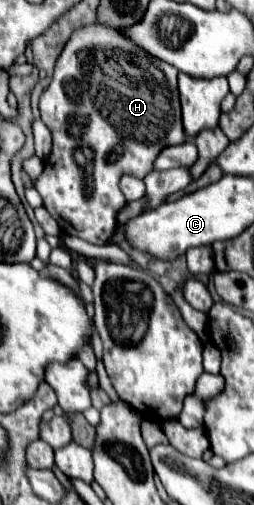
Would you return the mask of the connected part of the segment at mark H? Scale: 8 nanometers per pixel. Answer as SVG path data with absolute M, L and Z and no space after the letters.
M86 25L78 31L72 33L70 41L66 43L64 51L60 53L58 61L56 61L56 69L54 69L54 77L52 83L48 85L48 89L42 91L40 95L40 117L44 121L44 125L52 131L52 151L48 155L48 159L44 161L44 171L36 181L36 189L40 193L40 197L44 199L44 207L48 209L48 213L58 221L60 231L72 237L80 237L88 243L94 245L104 245L106 239L114 233L116 227L116 213L118 209L122 209L126 205L126 199L120 191L120 177L124 173L132 175L132 177L146 177L152 171L152 163L154 163L154 155L158 155L158 151L162 151L162 147L168 145L178 145L186 141L186 135L182 131L182 117L180 117L180 101L178 101L178 85L176 85L176 77L178 77L178 69L174 69L172 65L160 61L160 59L152 59L146 51L142 51L140 47L136 47L134 43L130 43L126 37L122 37L120 31L108 27L108 25Z

